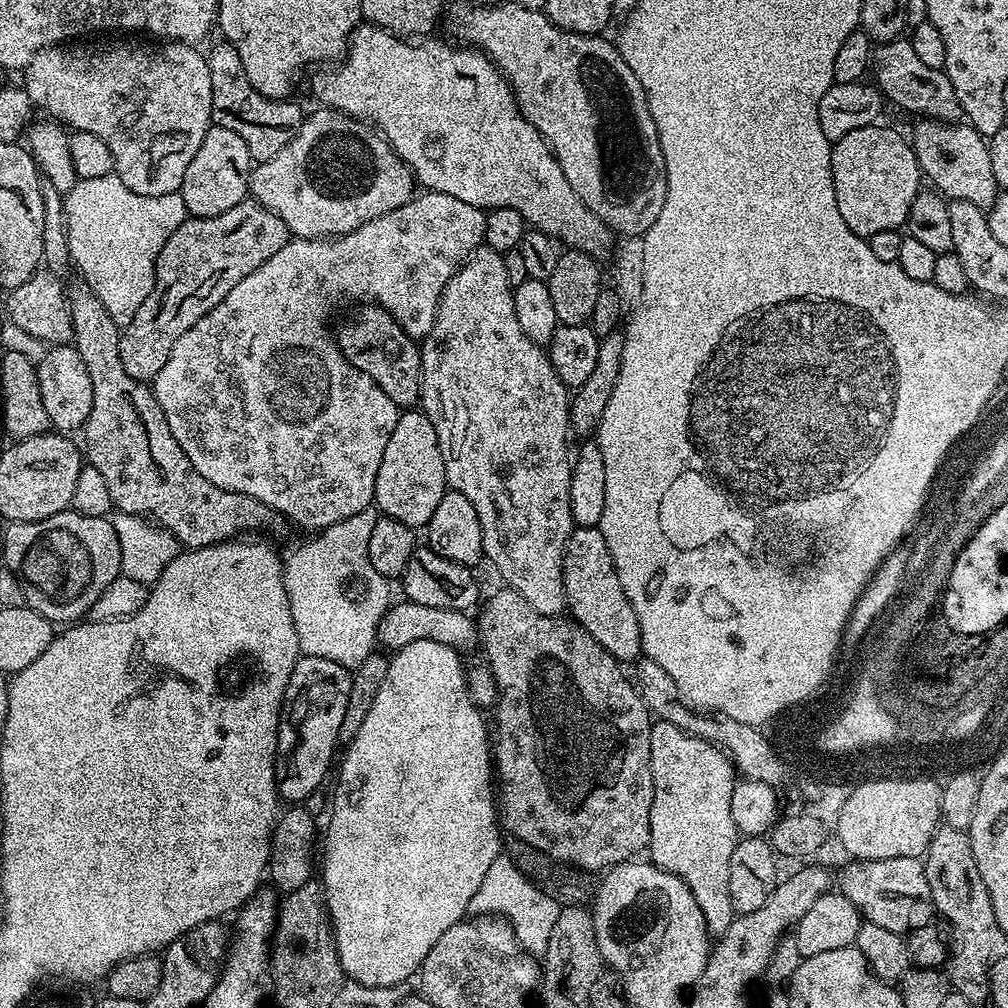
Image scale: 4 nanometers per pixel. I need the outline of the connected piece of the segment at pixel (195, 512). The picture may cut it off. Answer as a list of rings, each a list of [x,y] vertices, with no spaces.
[[[80,282],[73,288],[71,285],[66,295],[72,319],[71,343],[78,354],[82,354],[82,363],[90,373],[90,386],[94,386],[94,406],[90,406],[90,418],[82,429],[83,447],[86,449],[87,463],[98,470],[98,474],[102,474],[106,487],[110,490],[113,509],[116,512],[143,516],[163,526],[188,550],[208,548],[212,544],[222,544],[245,534],[256,534],[259,533],[256,532],[259,528],[269,528],[272,532],[282,531],[286,525],[285,517],[273,508],[268,508],[266,502],[258,502],[258,498],[250,498],[246,494],[222,490],[222,486],[206,482],[206,478],[194,470],[190,458],[186,458],[182,446],[178,446],[178,438],[170,434],[170,422],[166,422],[166,414],[162,414],[162,406],[158,406],[151,387],[145,381],[135,380],[126,374],[120,349],[121,325],[114,322],[110,310],[106,310],[106,306],[92,293],[87,283]]]

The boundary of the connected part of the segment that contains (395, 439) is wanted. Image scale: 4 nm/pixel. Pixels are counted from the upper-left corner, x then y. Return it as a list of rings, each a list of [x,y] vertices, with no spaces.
[[[423,410],[401,411],[394,434],[390,434],[390,442],[386,442],[382,466],[378,466],[375,507],[407,528],[420,530],[427,525],[434,510],[438,510],[438,502],[442,502],[445,491],[442,450],[434,422],[430,422]]]

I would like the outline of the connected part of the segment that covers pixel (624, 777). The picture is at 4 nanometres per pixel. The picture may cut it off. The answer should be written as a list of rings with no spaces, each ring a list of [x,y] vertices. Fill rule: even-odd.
[[[511,590],[503,591],[494,593],[489,600],[487,597],[479,609],[480,616],[478,615],[478,640],[482,648],[484,644],[492,676],[496,679],[496,688],[500,691],[496,728],[494,724],[494,776],[498,781],[498,812],[502,817],[503,827],[507,831],[509,828],[515,839],[542,850],[550,858],[571,864],[573,868],[589,874],[596,874],[596,871],[599,873],[639,857],[639,852],[643,853],[650,842],[650,806],[654,798],[654,782],[650,770],[650,730],[654,720],[644,705],[644,699],[637,692],[635,683],[629,677],[628,680],[624,677],[624,672],[620,669],[623,668],[621,661],[598,646],[598,642],[594,642],[594,638],[590,638],[579,624],[560,616],[538,614],[538,610],[534,610],[534,606],[526,602],[526,598]]]

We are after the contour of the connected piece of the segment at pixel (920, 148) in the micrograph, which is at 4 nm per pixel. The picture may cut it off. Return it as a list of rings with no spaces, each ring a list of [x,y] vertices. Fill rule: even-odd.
[[[919,119],[910,135],[910,143],[918,158],[920,171],[947,199],[970,202],[982,209],[992,207],[999,188],[995,181],[987,139],[966,122]]]

